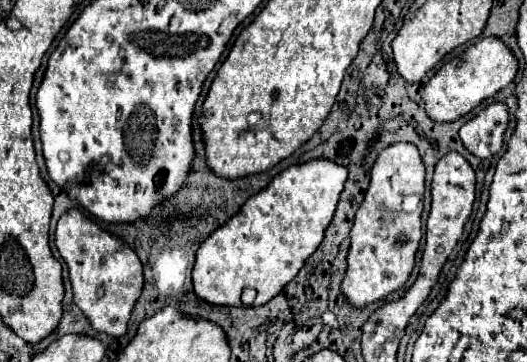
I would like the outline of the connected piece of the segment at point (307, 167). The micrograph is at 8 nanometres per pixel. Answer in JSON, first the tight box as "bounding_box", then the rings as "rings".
{"bounding_box":[193,159,347,305],"rings":[[[313,159],[281,171],[199,247],[193,267],[195,293],[213,305],[241,305],[245,287],[257,289],[253,305],[279,295],[323,241],[347,175],[347,169],[331,159]]]}

